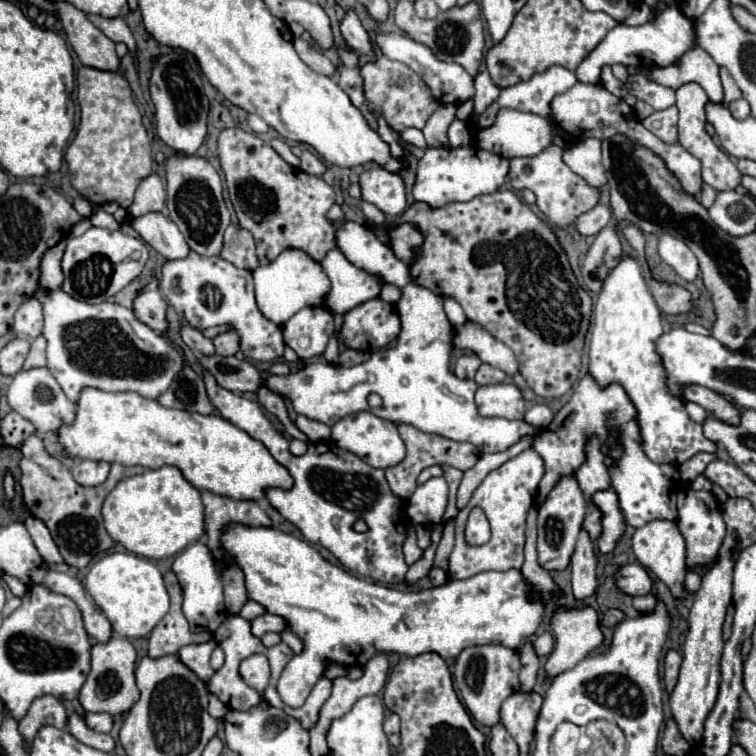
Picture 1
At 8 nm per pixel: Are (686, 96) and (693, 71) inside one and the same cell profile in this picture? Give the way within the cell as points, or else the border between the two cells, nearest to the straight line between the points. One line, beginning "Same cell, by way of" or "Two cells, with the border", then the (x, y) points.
Two cells, with the border (675, 90), (678, 90), (678, 88), (685, 85), (685, 83), (695, 82), (698, 83), (701, 87), (703, 87), (703, 89), (707, 92), (708, 100)

